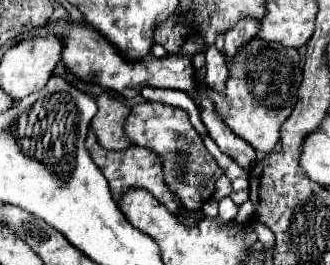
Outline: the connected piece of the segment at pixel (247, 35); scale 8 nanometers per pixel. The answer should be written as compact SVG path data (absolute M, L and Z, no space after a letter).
M241 19L239 23L235 23L235 27L231 27L231 31L223 33L225 39L225 53L227 57L235 55L239 47L243 47L247 41L251 41L251 37L257 35L259 29L259 21L257 19Z

